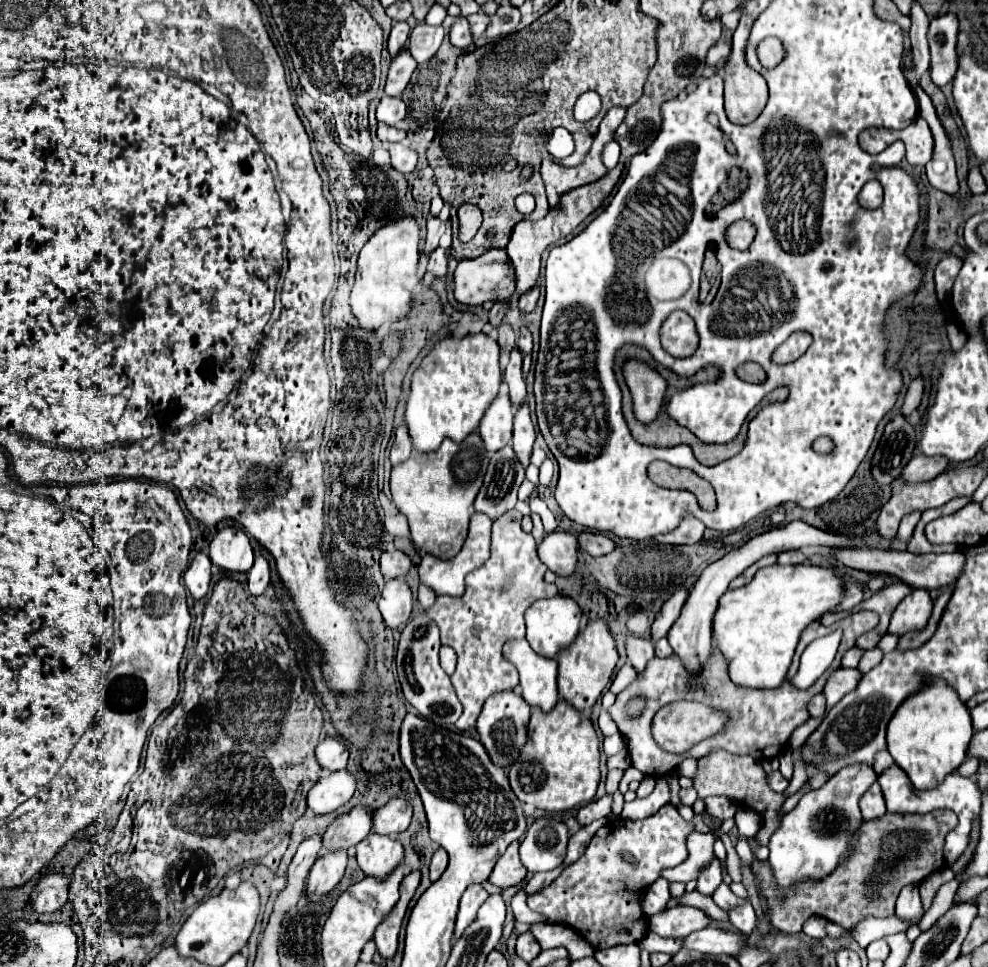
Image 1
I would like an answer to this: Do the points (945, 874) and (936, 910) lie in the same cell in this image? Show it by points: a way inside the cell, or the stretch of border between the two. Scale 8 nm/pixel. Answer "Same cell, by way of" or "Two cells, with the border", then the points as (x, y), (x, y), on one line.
Two cells, with the border (923, 911), (930, 908), (934, 897), (937, 896), (938, 889), (944, 883), (956, 878)

